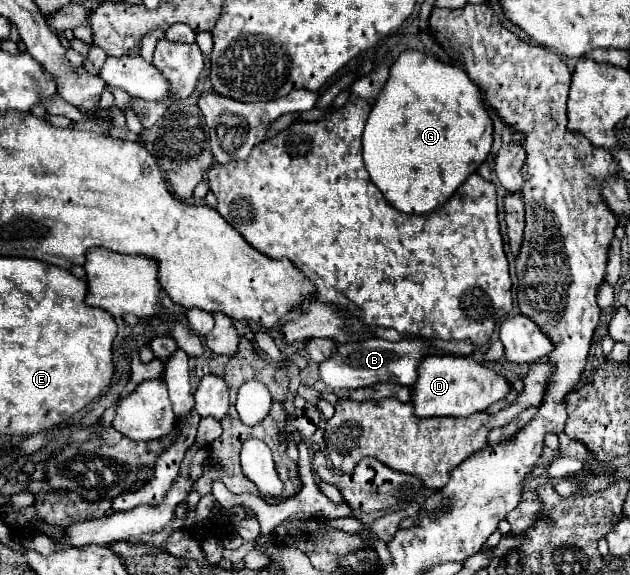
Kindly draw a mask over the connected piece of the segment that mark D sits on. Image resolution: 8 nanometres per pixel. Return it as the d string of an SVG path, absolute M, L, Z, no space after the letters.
M431 354L427 356L419 368L419 378L413 386L413 404L417 416L469 416L475 412L487 410L493 402L505 398L511 390L509 380L483 366L477 360L453 356L453 354Z

